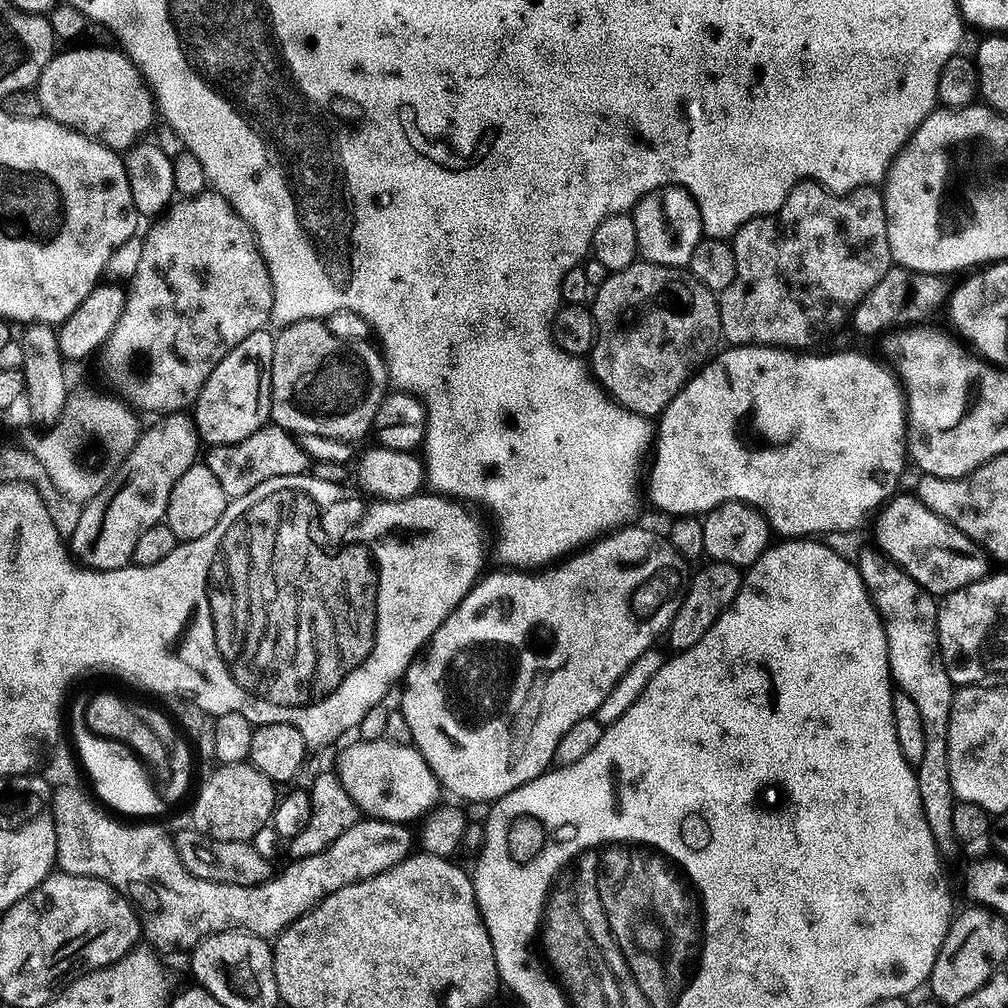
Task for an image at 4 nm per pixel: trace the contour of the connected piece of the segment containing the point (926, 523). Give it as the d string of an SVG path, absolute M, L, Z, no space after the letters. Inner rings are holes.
M915 494L900 495L893 495L875 517L875 547L906 570L933 598L943 598L984 579L990 570L987 557L980 552L976 556L962 553L977 551L978 546L972 539L962 534L962 530L955 528L949 520L943 520L938 514L934 514L934 510L926 507ZM932 543L940 543L940 546L930 547Z

